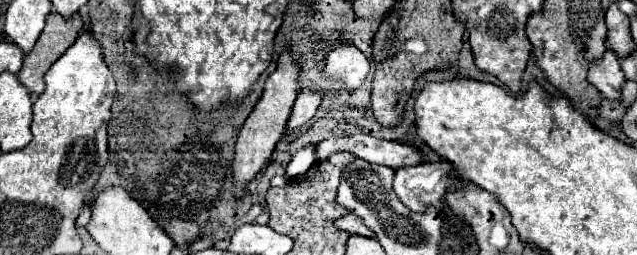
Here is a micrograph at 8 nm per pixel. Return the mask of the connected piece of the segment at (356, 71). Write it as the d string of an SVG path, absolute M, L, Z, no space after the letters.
M339 41L335 49L325 53L325 81L339 81L347 89L363 85L369 73L369 59L349 41Z

